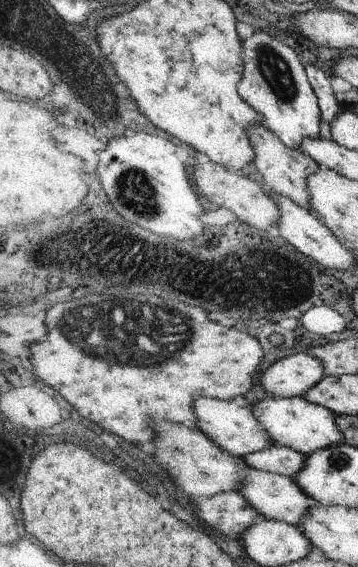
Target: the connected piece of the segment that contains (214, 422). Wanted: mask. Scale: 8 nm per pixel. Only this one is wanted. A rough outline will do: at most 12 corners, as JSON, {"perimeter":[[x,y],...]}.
{"perimeter":[[203,397],[197,428],[231,456],[274,444],[250,406]]}

